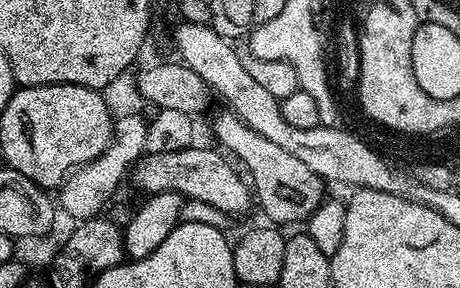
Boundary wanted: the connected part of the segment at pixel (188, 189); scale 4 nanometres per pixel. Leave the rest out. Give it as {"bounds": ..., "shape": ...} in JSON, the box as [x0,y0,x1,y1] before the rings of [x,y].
{"bounds":[134,146,254,217],"shape":[[[193,146],[177,152],[148,152],[136,161],[134,177],[144,194],[177,192],[189,200],[206,202],[208,206],[214,206],[229,217],[236,216],[248,207],[253,207],[254,193],[249,181],[238,171],[237,165],[223,151],[212,148]]]}

